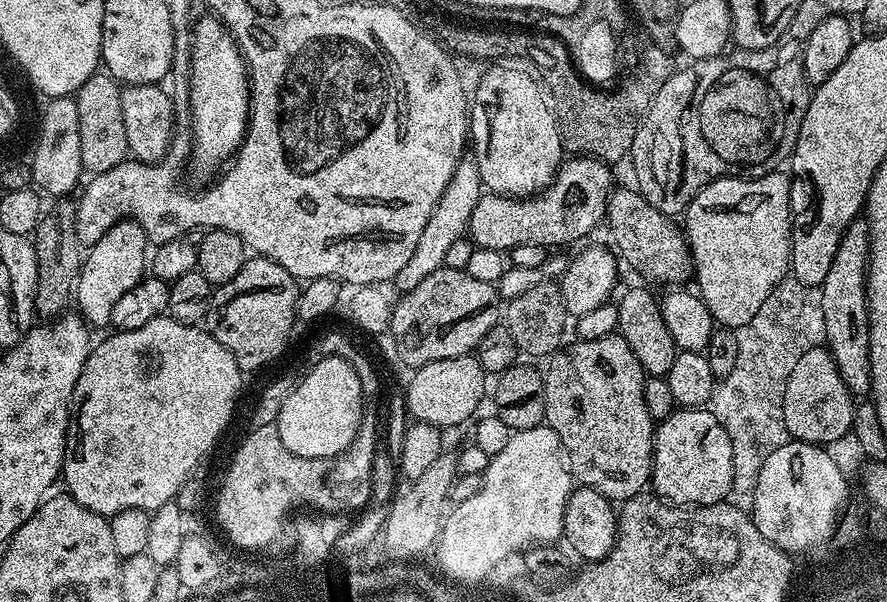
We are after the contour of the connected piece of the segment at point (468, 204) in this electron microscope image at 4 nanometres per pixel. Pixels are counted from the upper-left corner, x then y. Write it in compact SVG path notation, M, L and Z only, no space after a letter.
M465 158L454 170L450 178L450 186L446 186L442 198L438 198L438 206L434 206L434 214L430 214L430 222L426 222L426 230L422 230L418 238L418 246L414 246L414 254L410 254L406 266L398 270L394 281L397 293L413 292L418 282L422 282L422 278L444 267L446 250L450 250L450 246L467 233L470 214L474 214L474 206L478 206L481 195L482 185L476 161L472 158Z

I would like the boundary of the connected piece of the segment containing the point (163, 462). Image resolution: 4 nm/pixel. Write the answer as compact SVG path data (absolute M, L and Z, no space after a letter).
M167 314L154 318L154 322L146 322L146 326L138 326L138 330L113 331L111 335L101 344L99 341L89 351L88 361L72 395L62 484L68 487L65 488L67 495L73 496L82 506L86 506L86 510L94 510L100 516L111 518L117 516L122 510L142 510L151 514L158 506L177 499L180 488L190 476L192 468L202 458L208 444L212 443L213 437L219 432L224 420L228 418L228 411L232 408L233 396L236 396L237 390L236 366L232 363L232 359L225 355L222 345L207 330L200 326L183 324Z

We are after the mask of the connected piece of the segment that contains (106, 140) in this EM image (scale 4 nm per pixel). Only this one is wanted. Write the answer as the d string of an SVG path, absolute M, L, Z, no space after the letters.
M98 70L74 94L78 106L79 134L82 138L82 166L84 172L95 174L114 170L125 163L130 153L126 142L126 121L122 118L121 85L107 71Z

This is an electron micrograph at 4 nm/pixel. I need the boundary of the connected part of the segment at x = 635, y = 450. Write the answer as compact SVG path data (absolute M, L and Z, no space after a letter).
M618 334L593 340L577 339L575 343L561 347L547 361L548 369L543 369L544 419L547 427L558 434L566 463L583 487L598 490L613 502L630 500L641 495L652 478L654 421L644 397L644 367L638 358L634 358L634 350L630 350Z

